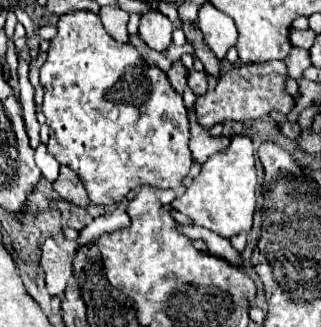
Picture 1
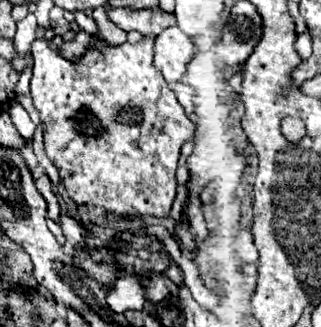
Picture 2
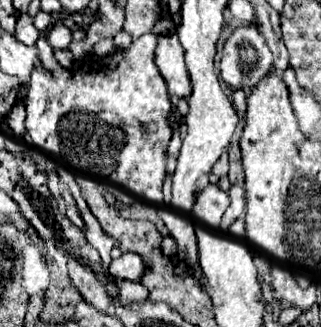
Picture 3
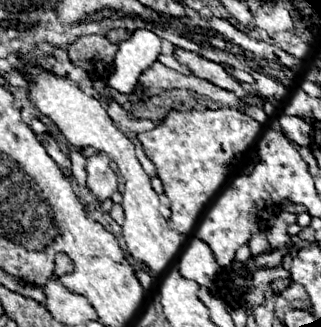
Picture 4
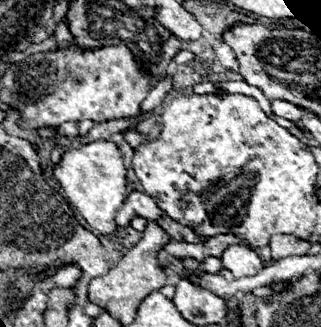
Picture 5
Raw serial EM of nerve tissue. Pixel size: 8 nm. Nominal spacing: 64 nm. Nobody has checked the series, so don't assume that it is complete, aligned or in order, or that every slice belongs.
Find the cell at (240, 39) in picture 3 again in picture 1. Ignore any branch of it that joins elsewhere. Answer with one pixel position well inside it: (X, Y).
(219, 30)

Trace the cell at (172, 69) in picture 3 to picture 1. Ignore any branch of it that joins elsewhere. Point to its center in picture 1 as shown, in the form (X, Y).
(156, 31)

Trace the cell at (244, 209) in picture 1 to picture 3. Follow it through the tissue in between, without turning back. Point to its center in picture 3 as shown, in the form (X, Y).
(209, 207)

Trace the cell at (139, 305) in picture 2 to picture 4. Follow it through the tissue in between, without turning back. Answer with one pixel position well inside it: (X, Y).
(134, 54)

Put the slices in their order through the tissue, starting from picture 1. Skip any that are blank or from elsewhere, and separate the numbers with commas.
1, 5, 2, 4, 3

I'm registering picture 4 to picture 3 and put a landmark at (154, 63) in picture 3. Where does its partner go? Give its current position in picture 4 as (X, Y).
(204, 245)

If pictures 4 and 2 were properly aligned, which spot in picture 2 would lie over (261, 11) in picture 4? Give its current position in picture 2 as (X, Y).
(4, 269)

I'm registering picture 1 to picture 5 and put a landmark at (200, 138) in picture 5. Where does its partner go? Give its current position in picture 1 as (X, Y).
(114, 158)

